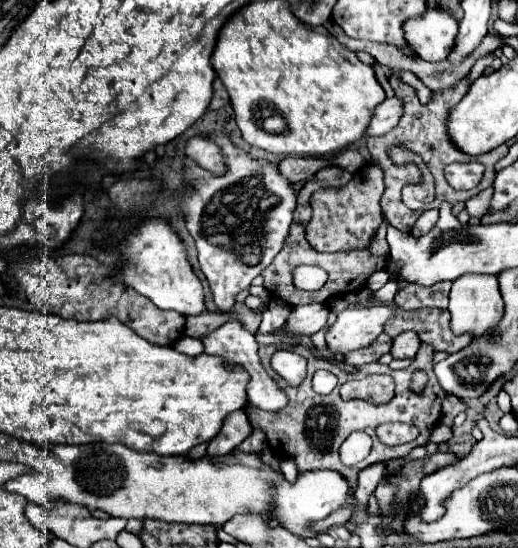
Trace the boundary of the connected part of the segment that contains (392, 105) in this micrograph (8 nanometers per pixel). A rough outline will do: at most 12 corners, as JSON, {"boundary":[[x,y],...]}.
{"boundary":[[394,95],[376,107],[368,135],[386,135],[402,117]]}

